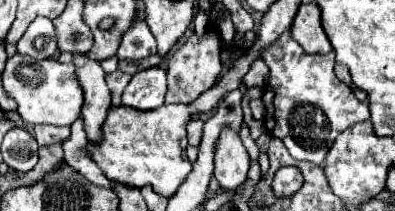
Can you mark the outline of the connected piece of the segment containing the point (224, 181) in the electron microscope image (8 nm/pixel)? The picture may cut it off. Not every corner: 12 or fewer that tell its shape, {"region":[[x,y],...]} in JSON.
{"region":[[228,127],[218,135],[214,177],[236,191],[250,167],[240,135]]}

